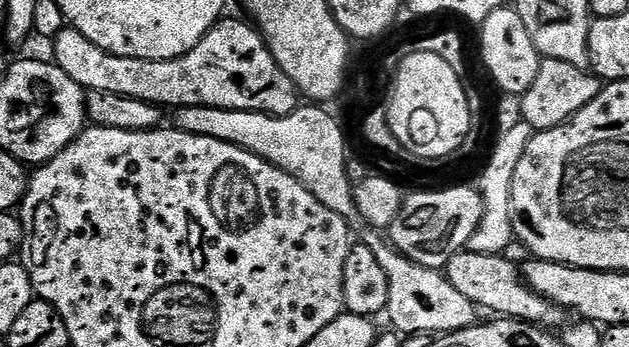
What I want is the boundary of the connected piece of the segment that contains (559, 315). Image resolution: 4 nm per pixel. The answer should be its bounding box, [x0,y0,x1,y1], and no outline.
[443,250,566,330]

